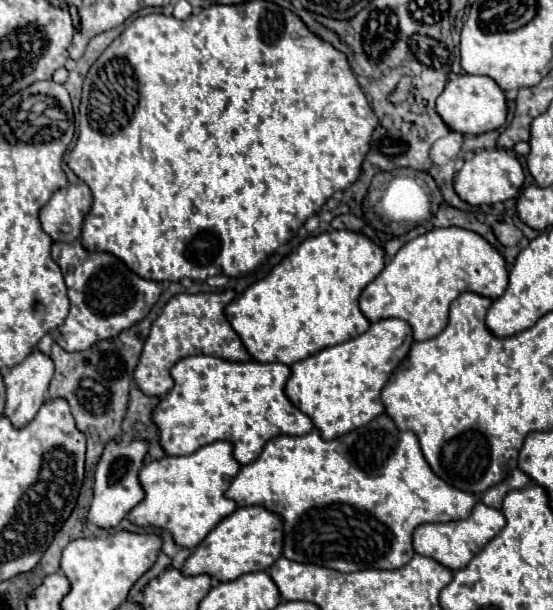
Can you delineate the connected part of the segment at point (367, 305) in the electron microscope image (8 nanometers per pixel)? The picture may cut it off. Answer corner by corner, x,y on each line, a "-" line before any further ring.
449,226
435,228
407,242
381,274
361,292
363,314
377,322
381,318
403,318
413,328
415,340
429,340
447,326
449,304
463,292
499,298
509,282
505,258
477,232

